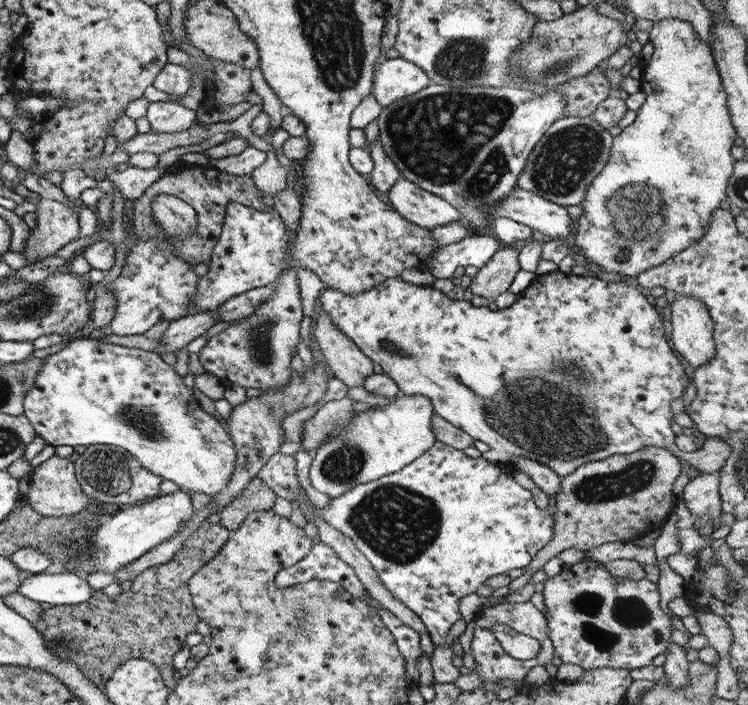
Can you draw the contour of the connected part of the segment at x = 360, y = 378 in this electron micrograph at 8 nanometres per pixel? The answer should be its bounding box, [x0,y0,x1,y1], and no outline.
[314,308,374,388]

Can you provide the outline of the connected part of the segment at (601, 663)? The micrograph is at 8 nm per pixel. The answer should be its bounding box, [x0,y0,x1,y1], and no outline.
[543,558,677,670]

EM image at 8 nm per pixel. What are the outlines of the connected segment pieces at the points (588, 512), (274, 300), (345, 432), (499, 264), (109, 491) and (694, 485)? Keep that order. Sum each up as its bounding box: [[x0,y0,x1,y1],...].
[[528,445,683,570],[196,265,305,392],[309,394,435,498],[470,246,521,302],[73,444,162,507],[684,473,723,526]]

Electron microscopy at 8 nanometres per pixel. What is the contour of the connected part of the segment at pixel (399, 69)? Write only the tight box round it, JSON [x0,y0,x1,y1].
[371,57,432,107]

